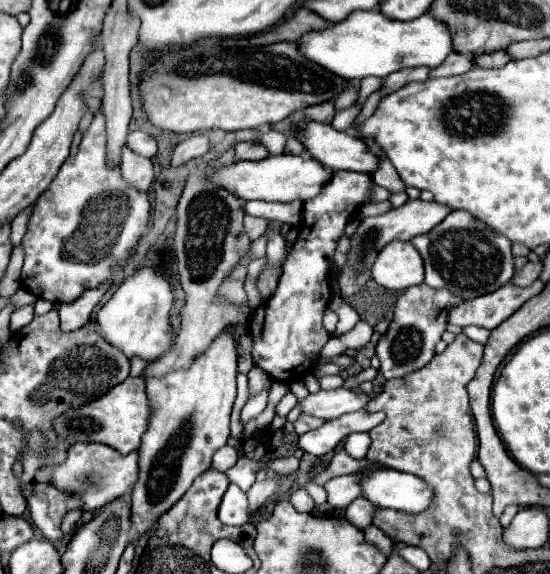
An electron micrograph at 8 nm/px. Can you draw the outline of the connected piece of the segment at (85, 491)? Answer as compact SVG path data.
M76 442L68 450L68 458L60 466L46 466L40 468L36 474L36 482L50 482L62 490L70 490L76 496L82 496L84 508L82 510L100 510L108 502L128 496L138 480L138 452L132 452L128 456L122 456L118 450L112 450L112 446L104 446L98 442Z

